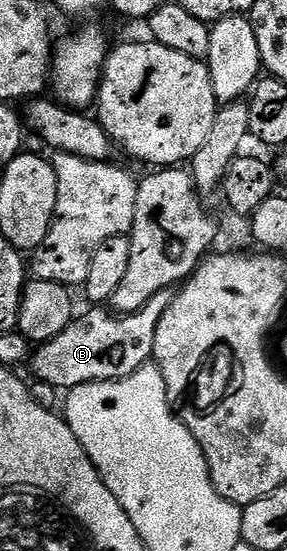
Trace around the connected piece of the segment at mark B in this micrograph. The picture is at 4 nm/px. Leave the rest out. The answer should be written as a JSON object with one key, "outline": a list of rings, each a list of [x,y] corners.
{"outline":[[[170,291],[153,294],[141,310],[130,314],[116,314],[106,307],[95,306],[84,316],[83,313],[76,315],[57,338],[46,340],[34,349],[29,361],[30,367],[35,367],[34,379],[56,390],[70,390],[98,380],[129,378],[129,374],[154,357],[157,326],[165,310],[169,310],[171,297]]]}

